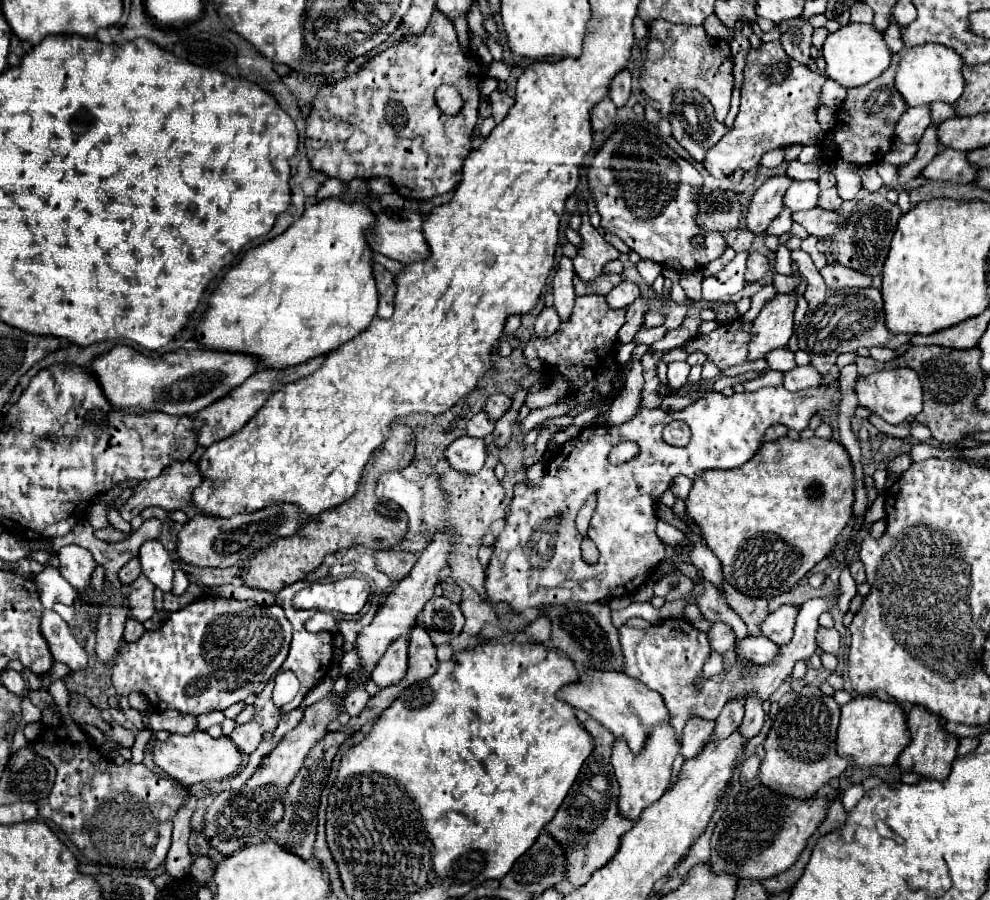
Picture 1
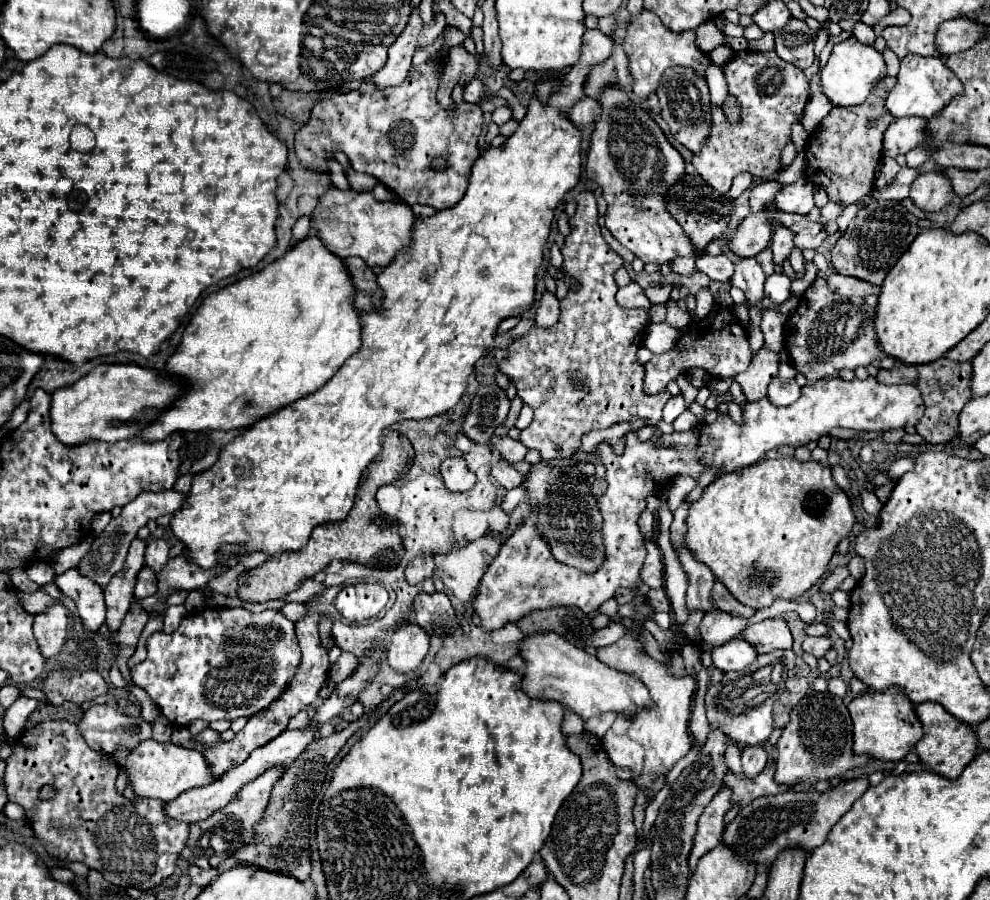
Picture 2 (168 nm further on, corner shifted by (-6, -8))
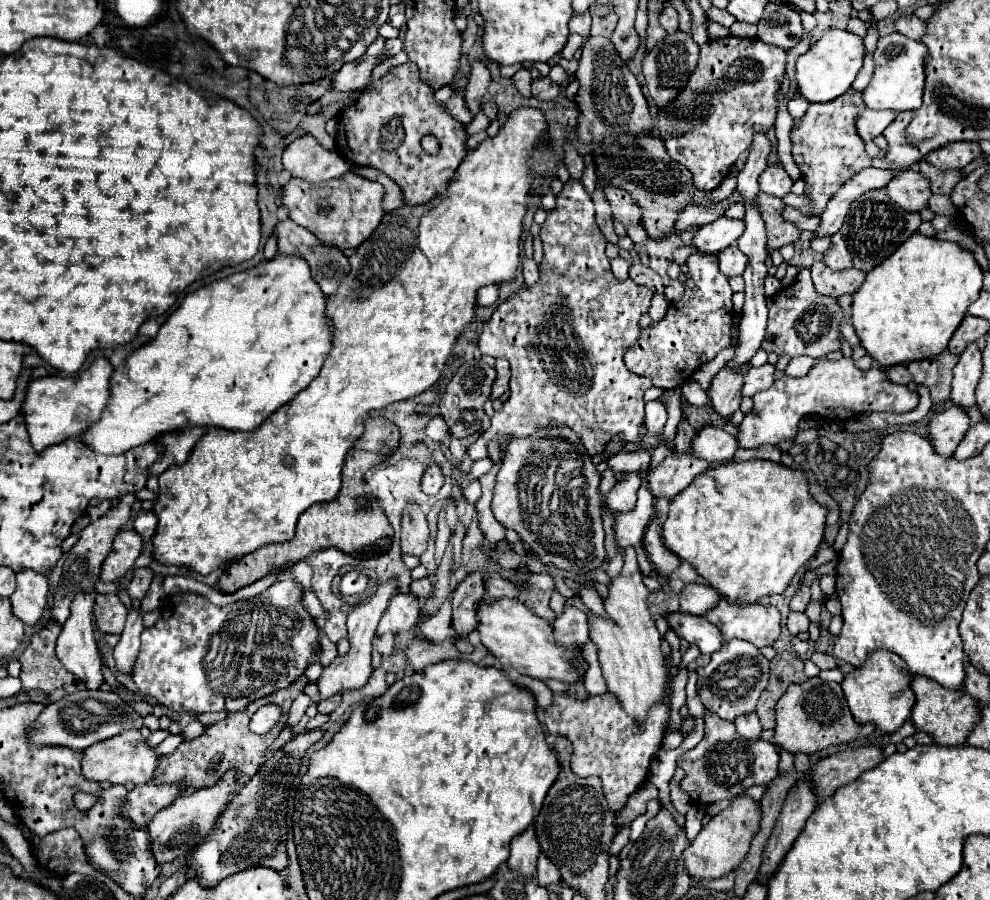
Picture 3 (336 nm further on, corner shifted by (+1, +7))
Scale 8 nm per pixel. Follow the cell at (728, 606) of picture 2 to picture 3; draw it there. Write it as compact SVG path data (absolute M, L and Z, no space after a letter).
M683 562L679 570L675 570L671 576L669 576L669 586L673 592L681 592L683 586L687 584L693 584L693 582L703 582L703 578L697 574L697 570L689 564L689 562Z

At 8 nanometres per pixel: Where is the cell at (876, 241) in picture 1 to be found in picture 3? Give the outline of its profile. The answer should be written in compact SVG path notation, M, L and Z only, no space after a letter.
M885 188L865 192L855 200L855 204L851 204L843 228L831 236L831 248L825 250L823 262L833 270L857 268L869 272L877 264L881 264L887 256L891 256L891 252L895 252L895 248L903 244L903 240L915 234L919 230L919 224L921 224L919 212L909 212L899 204L891 202Z

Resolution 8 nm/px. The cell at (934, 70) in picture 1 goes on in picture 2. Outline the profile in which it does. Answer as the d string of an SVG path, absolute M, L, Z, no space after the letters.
M906 55L900 61L900 71L896 75L896 85L888 93L886 111L894 117L922 117L930 119L938 115L954 95L962 93L962 83L958 77L946 67L942 57L922 57L922 55Z

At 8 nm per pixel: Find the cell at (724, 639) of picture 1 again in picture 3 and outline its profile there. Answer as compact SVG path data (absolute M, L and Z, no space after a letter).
M689 584L683 588L679 604L681 604L681 612L685 612L685 614L705 616L721 600L723 600L723 596L715 588L711 588L707 584Z

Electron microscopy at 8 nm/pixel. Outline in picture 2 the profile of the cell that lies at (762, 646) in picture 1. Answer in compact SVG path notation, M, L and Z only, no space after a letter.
M734 637L722 647L712 647L712 663L720 671L742 671L756 659L756 649L740 637Z

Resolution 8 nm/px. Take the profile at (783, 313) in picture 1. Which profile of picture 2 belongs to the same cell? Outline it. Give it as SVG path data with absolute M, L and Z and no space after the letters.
M762 347L750 361L750 367L736 375L736 381L740 383L746 397L744 403L764 399L766 387L776 375L778 375L778 357L768 347Z

